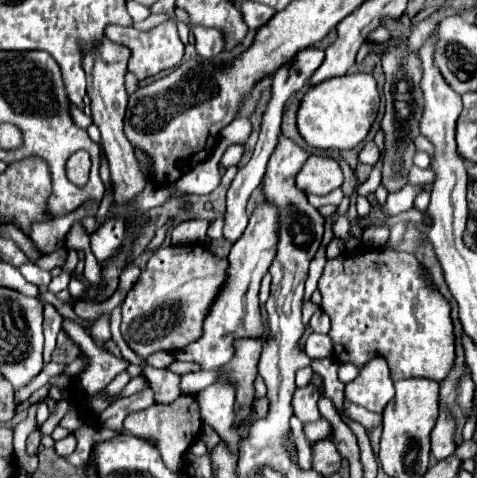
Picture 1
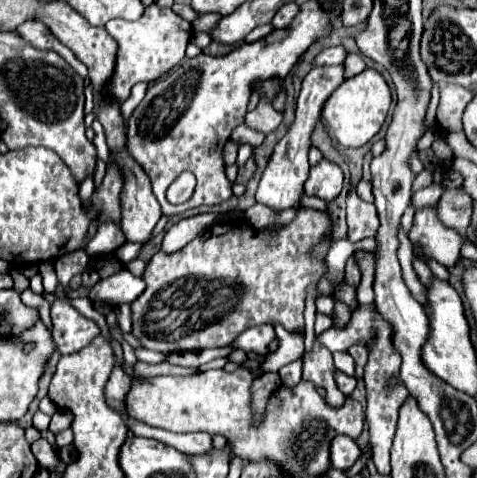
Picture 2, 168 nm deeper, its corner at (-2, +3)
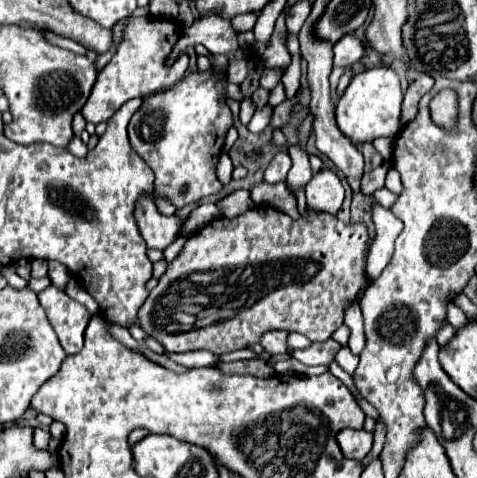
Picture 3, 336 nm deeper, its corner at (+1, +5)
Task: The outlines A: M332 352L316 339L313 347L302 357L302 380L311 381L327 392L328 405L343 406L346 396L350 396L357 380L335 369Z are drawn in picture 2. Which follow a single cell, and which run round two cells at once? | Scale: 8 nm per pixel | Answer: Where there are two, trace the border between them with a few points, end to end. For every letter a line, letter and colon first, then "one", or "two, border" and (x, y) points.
A: two, border (338, 370), (334, 374), (334, 380), (336, 386), (346, 395)

